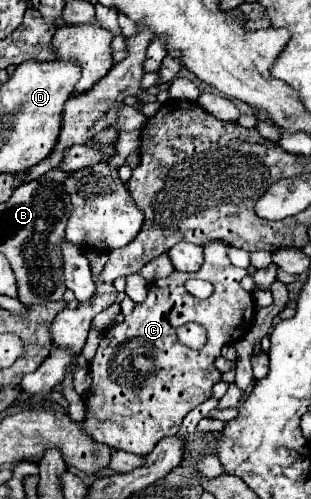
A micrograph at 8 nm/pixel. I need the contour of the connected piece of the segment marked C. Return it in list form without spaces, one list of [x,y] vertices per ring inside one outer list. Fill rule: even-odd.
[[[208,241],[204,245],[204,263],[198,271],[194,273],[174,271],[170,277],[154,281],[148,287],[148,297],[142,303],[134,305],[132,315],[128,315],[122,323],[102,333],[100,347],[90,363],[92,385],[84,395],[86,405],[84,429],[94,441],[104,443],[114,451],[120,449],[144,457],[156,447],[160,439],[176,435],[186,413],[204,403],[212,395],[212,385],[220,379],[220,371],[214,367],[214,359],[220,355],[222,345],[242,339],[254,325],[256,309],[252,295],[240,287],[240,281],[246,275],[248,275],[246,269],[234,267],[230,263],[228,245],[224,245],[222,241]],[[192,277],[210,281],[214,285],[214,291],[208,299],[196,299],[184,289],[186,279]],[[184,323],[198,323],[206,329],[208,341],[202,349],[190,349],[178,339],[176,329],[182,327]]]

